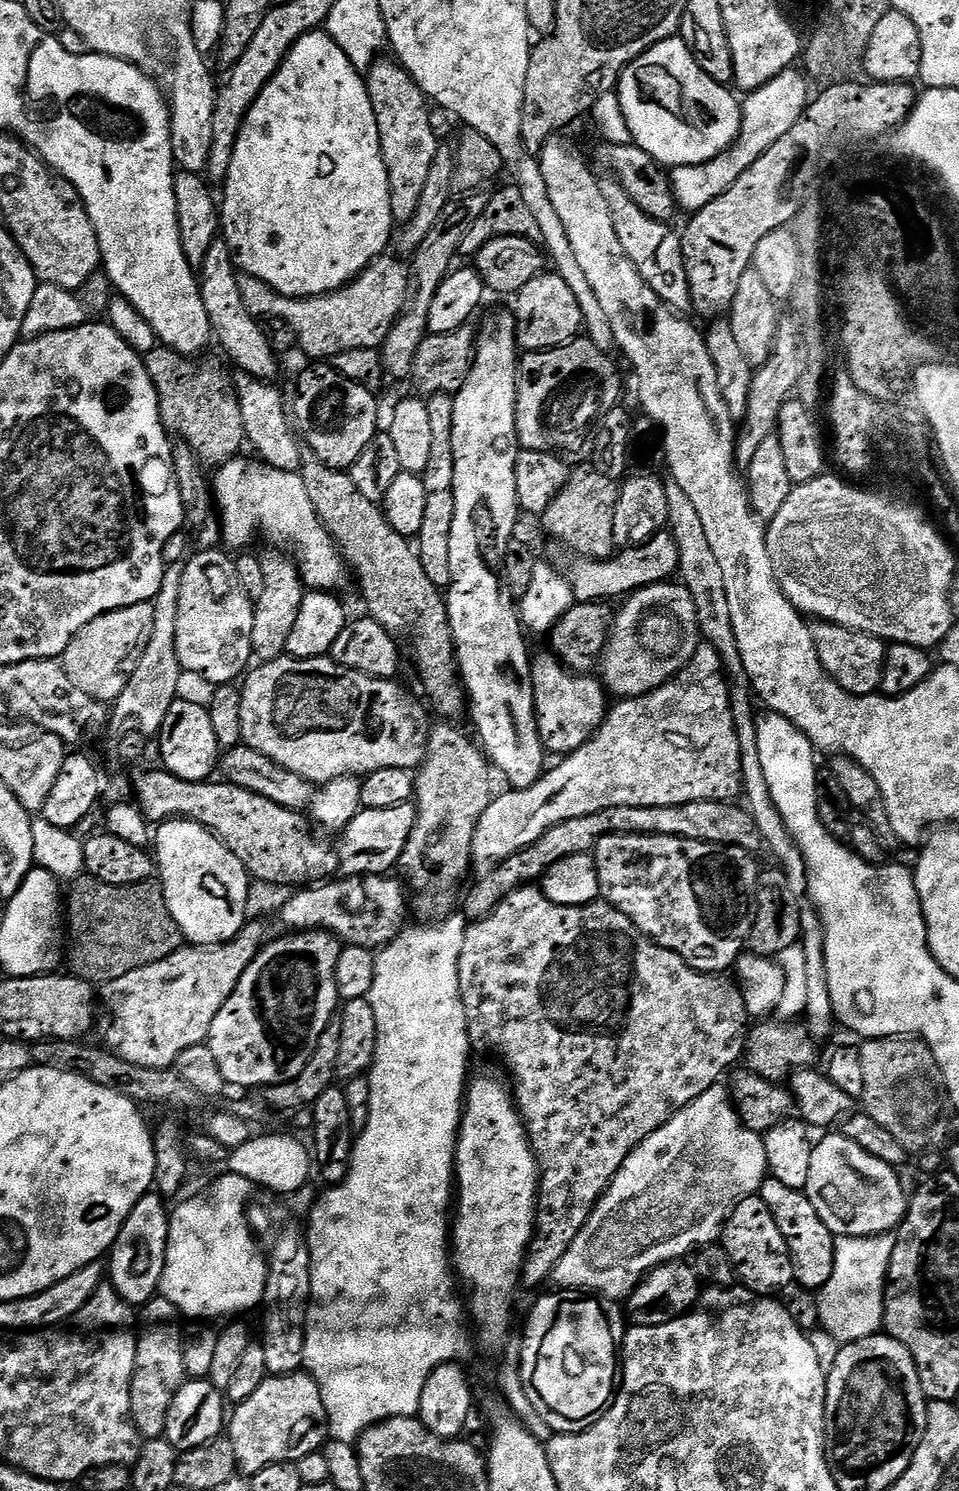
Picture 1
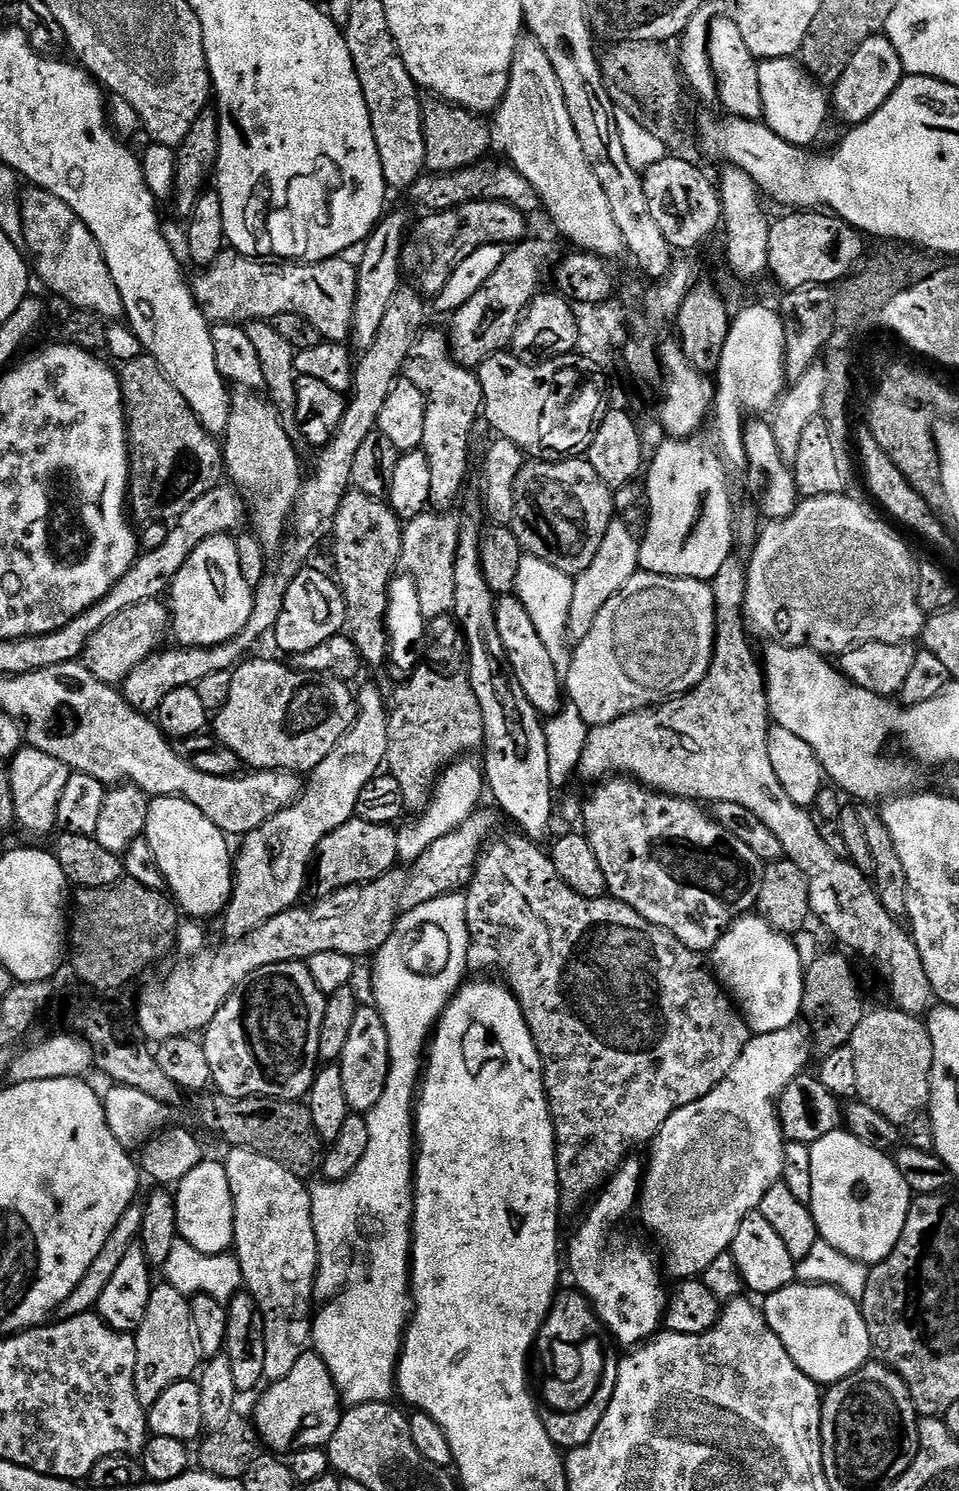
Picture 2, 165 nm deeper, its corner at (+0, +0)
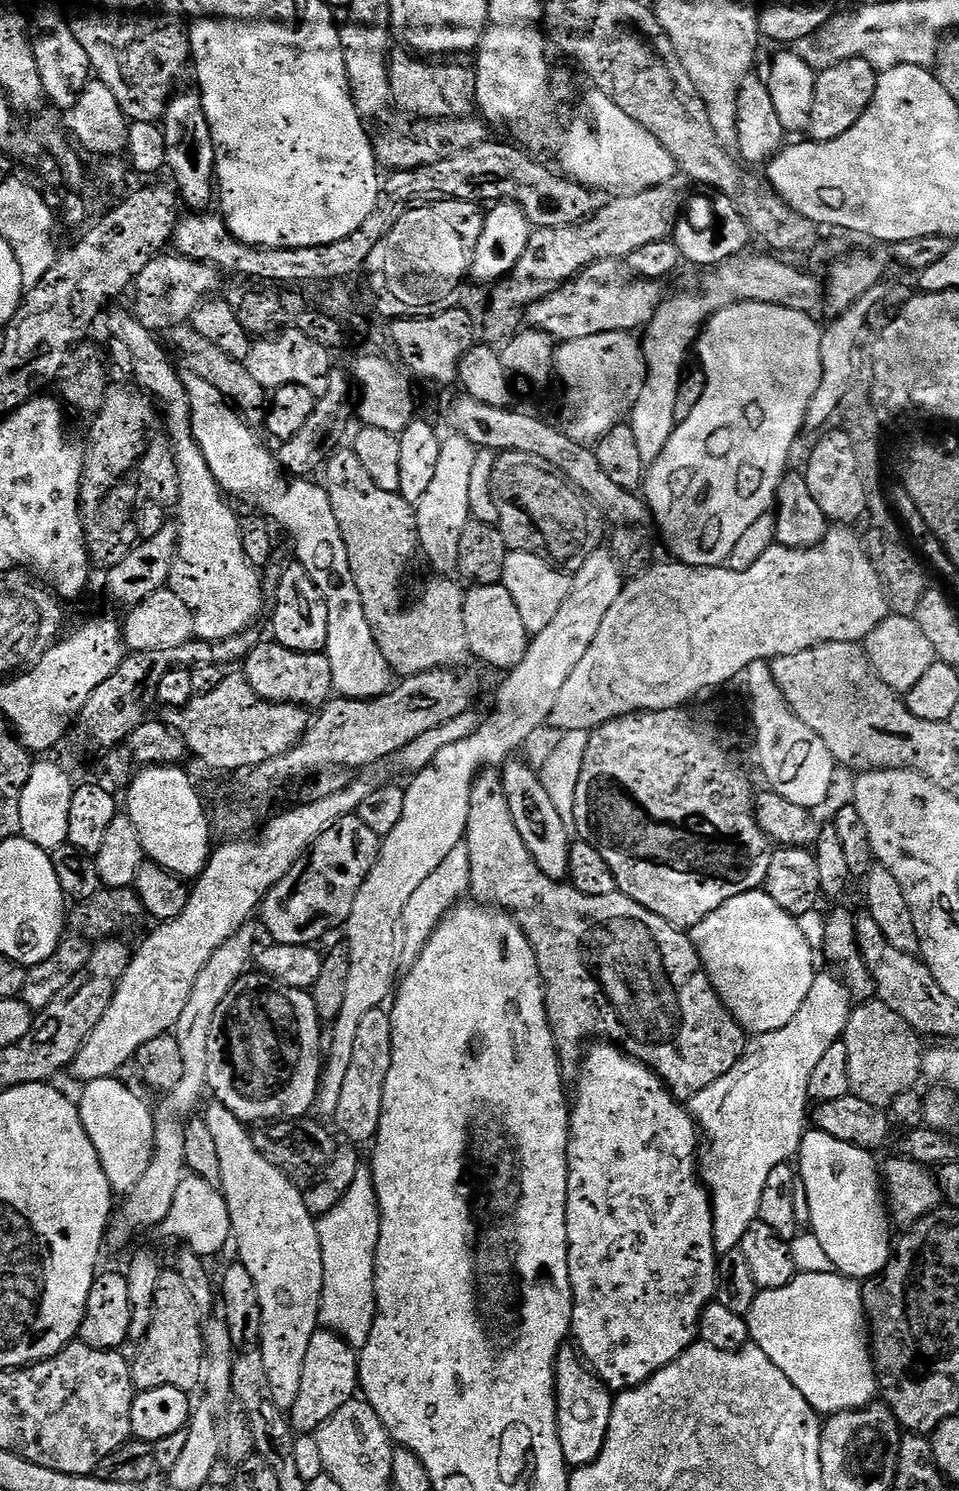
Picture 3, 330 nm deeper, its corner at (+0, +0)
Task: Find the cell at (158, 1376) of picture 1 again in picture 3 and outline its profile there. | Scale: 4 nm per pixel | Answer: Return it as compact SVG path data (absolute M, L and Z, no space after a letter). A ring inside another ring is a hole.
M175 1270L161 1271L158 1278L158 1287L154 1289L154 1306L152 1307L152 1321L150 1330L139 1341L136 1357L131 1357L132 1365L132 1387L137 1392L146 1390L158 1390L158 1386L174 1386L178 1390L191 1393L192 1388L199 1389L202 1384L202 1377L206 1367L206 1357L204 1355L204 1333L202 1327L202 1317L194 1306L194 1301L190 1299L190 1293L186 1290L182 1278L178 1278Z

